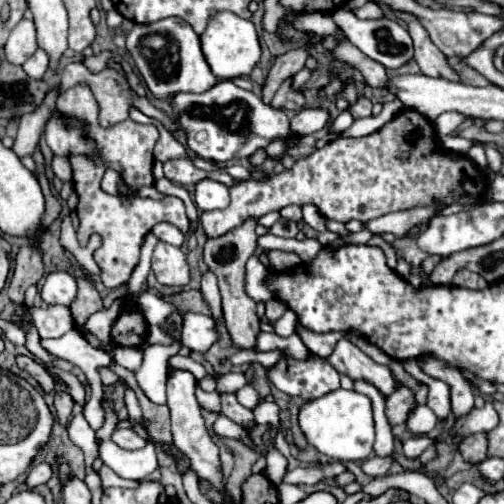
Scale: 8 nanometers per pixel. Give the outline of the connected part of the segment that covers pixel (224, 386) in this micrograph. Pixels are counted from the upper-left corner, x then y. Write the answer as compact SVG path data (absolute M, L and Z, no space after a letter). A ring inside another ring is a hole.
M223 374L223 376L217 376L217 390L221 394L237 392L239 388L243 388L247 383L245 374Z

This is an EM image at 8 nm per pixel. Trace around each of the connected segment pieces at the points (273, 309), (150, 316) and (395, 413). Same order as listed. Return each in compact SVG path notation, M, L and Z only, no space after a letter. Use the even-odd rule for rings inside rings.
M269 300L269 302L267 302L267 312L265 312L265 314L267 314L269 320L275 322L275 320L279 320L279 316L283 316L285 310L287 310L287 306L285 306L283 302L279 302L279 300Z
M145 290L139 297L138 308L150 325L161 325L177 308L165 302L152 290Z
M399 386L389 398L387 398L387 408L385 414L389 418L391 426L403 424L405 418L409 418L409 410L413 410L413 406L417 406L417 400L413 398L413 390L409 390L409 386Z

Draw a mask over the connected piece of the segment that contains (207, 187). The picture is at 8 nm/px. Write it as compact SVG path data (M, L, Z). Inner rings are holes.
M209 178L195 184L195 206L199 210L221 210L229 202L229 188Z

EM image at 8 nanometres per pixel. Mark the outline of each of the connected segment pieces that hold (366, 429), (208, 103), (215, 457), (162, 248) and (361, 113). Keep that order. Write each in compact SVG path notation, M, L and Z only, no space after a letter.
M337 388L321 398L307 402L301 408L299 424L309 444L329 458L335 458L341 462L363 462L373 452L375 422L373 422L371 400L355 390Z
M229 80L219 82L203 94L177 94L171 100L171 106L183 124L189 148L205 160L231 162L249 158L253 152L267 148L277 138L287 148L299 146L301 142L301 136L293 134L289 118L283 110L265 104L259 96L235 86Z
M169 368L169 374L167 374L167 406L171 410L173 444L183 456L189 458L189 464L197 472L199 478L209 480L213 486L217 486L225 494L225 488L221 482L221 468L219 468L219 450L209 436L209 428L203 422L201 408L195 400L195 386L197 386L197 380L189 370Z
M161 240L153 250L151 270L157 282L163 286L185 286L191 280L185 252L179 246L173 246Z
M359 98L349 110L351 110L353 118L365 118L365 116L371 116L371 102L365 100L365 98Z

